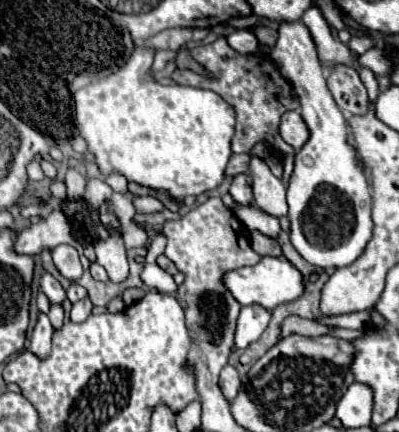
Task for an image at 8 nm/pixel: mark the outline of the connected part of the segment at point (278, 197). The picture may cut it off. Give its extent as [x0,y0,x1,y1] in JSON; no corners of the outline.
[248,158,288,218]

